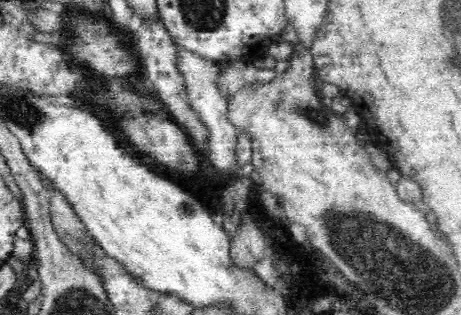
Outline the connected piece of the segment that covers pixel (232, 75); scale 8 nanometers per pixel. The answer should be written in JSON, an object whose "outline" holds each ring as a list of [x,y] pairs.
{"outline":[[[233,60],[220,65],[221,71],[217,75],[217,83],[227,101],[234,98],[240,88],[244,88],[252,81],[268,83],[277,75],[275,69],[258,68],[242,60]]]}

